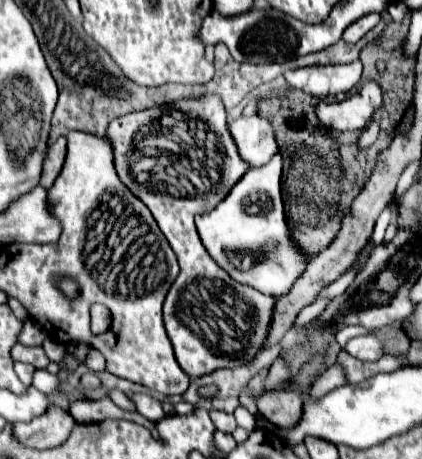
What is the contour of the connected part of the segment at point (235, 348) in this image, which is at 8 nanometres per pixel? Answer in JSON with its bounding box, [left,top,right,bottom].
[107,93,275,377]

